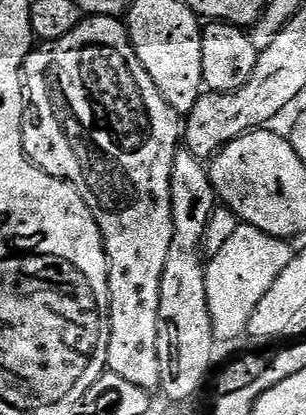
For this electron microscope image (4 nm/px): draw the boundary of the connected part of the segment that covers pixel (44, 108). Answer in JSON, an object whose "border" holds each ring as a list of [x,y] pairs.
{"border":[[[85,16],[67,36],[54,42],[38,45],[25,57],[23,67],[23,85],[27,95],[27,117],[21,127],[25,154],[40,170],[51,176],[70,182],[83,196],[87,208],[95,216],[101,229],[101,239],[105,241],[105,251],[109,261],[109,347],[107,348],[108,373],[119,376],[135,388],[153,392],[160,387],[159,380],[159,288],[163,280],[163,268],[167,264],[167,252],[173,239],[173,205],[171,204],[171,164],[175,160],[179,143],[183,138],[182,119],[173,111],[171,104],[159,96],[159,88],[147,76],[147,68],[139,64],[139,56],[129,39],[126,23],[121,18],[102,18]]]}

